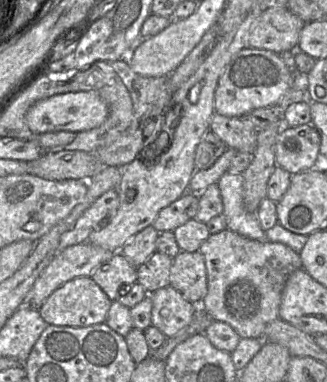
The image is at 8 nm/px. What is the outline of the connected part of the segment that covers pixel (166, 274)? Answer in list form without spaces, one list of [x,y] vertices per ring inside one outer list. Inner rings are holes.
[[[155,252],[149,259],[137,268],[137,283],[147,292],[170,286],[170,272],[173,258],[166,254]]]

